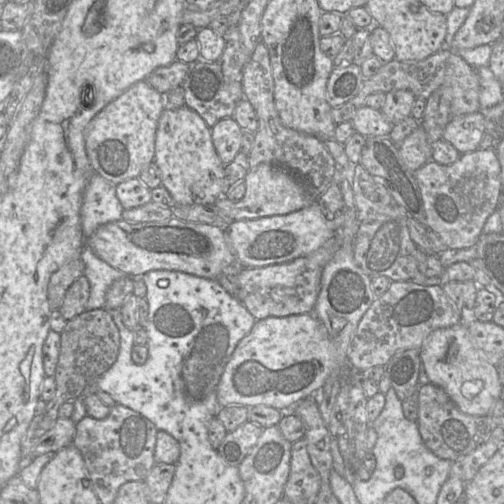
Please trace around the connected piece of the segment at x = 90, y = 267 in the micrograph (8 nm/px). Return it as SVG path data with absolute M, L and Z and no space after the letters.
M86 245L83 248L81 260L85 265L84 275L87 277L90 285L90 296L86 305L86 311L104 308L109 287L114 281L128 275L100 259Z

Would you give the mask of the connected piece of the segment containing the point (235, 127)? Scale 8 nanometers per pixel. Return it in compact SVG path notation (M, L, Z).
M233 117L219 120L212 128L212 142L224 165L233 161L241 151L243 129Z

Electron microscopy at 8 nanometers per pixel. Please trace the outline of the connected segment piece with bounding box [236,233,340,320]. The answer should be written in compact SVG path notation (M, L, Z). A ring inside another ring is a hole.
M340 233L316 251L290 262L243 268L237 276L239 289L236 298L256 320L312 313L321 289L323 268L338 250L339 241Z

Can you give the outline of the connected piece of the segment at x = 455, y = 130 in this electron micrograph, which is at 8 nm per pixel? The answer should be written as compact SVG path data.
M483 111L452 116L444 129L442 139L450 142L460 154L479 149L485 133Z

